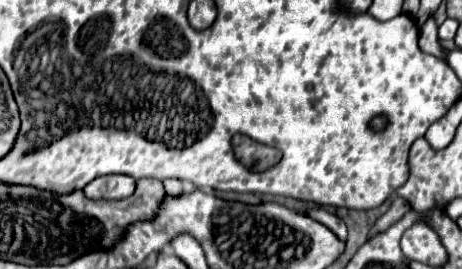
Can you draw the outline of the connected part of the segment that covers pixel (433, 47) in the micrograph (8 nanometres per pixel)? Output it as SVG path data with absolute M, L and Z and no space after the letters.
M430 17L422 26L418 44L423 52L434 55L436 58L446 62L438 39L438 27L433 17Z

